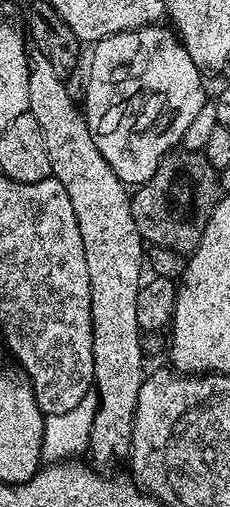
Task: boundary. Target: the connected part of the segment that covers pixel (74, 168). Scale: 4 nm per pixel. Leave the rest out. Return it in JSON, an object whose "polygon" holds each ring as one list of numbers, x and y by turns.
{"polygon":[[37,50,29,53,30,77,28,78,28,110,36,122,40,122,40,130,44,134,44,146,48,150,50,175,68,190,68,198,72,198,72,210,76,210,76,222,80,226,80,238,84,242,84,258,88,262,88,278,90,279,90,313,94,326,94,388,98,398,98,409,92,422,88,456,95,465,114,464,117,460,125,461,130,455,130,439,132,438,132,422,136,414,136,398,140,398,140,386,144,379,142,372,142,339,143,333,136,318,136,302,138,290,143,283,144,241,140,230,136,230,136,218,130,210,131,193,127,185,104,162,104,156,94,145,94,135,89,132,86,117,74,106,70,92,66,89,63,77]]}

